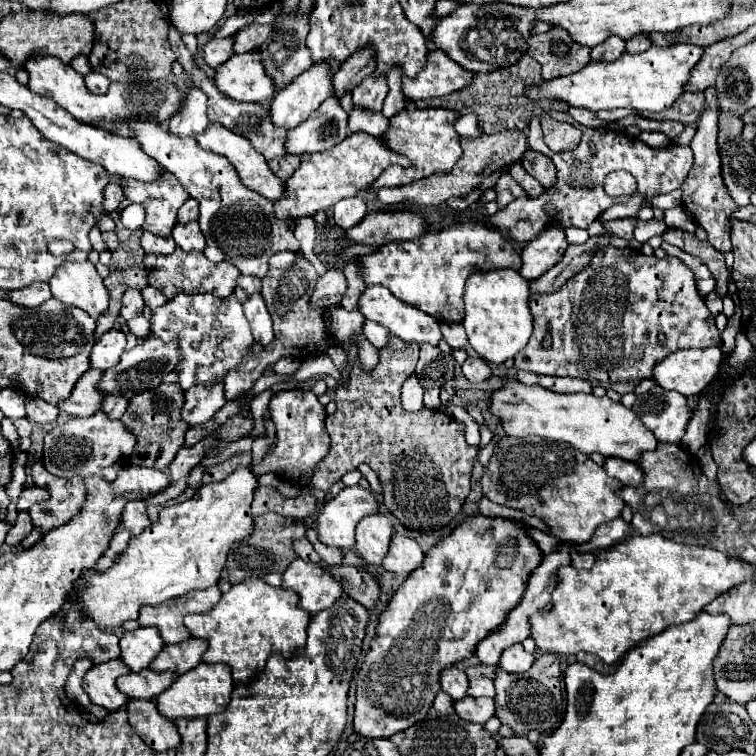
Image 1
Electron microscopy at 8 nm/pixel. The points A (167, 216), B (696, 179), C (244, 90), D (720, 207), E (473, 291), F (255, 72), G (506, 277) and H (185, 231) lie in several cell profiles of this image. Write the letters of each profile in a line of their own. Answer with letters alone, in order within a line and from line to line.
A
B D
C F
E G
H

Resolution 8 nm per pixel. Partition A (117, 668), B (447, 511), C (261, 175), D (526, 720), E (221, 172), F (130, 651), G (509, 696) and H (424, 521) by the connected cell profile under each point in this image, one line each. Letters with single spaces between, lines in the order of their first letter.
A
B H
C
D G
E
F

